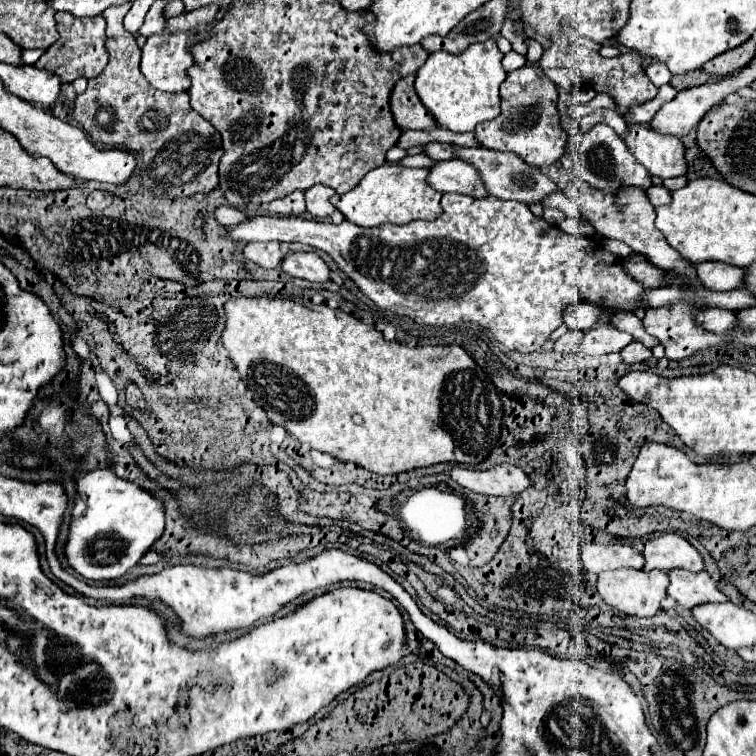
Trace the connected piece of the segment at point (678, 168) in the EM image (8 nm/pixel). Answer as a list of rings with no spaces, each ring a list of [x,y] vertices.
[[[630,124],[624,142],[652,176],[666,180],[686,174],[684,144],[678,138],[672,138],[670,134],[656,134],[656,130],[648,130],[648,124]]]

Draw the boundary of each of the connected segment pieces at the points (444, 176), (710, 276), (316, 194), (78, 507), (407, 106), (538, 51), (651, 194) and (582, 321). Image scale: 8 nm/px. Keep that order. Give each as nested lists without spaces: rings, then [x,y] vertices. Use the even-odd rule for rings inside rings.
[[[464,160],[438,162],[430,170],[430,184],[434,190],[438,190],[442,194],[460,192],[460,194],[466,194],[472,198],[486,198],[488,196],[484,182],[480,182],[478,170]]]
[[[704,262],[696,264],[696,270],[708,290],[736,290],[744,286],[744,268],[722,262]]]
[[[312,186],[306,190],[306,206],[308,212],[316,218],[328,218],[336,208],[330,204],[330,196],[336,192],[328,186]]]
[[[108,468],[78,472],[74,476],[78,494],[74,498],[72,522],[64,556],[68,564],[88,580],[118,580],[164,532],[164,504],[134,482],[118,478]]]
[[[406,76],[396,82],[390,96],[390,108],[396,124],[402,130],[432,130],[426,126],[436,126],[436,122],[432,122],[432,114],[428,114],[428,110],[424,110],[424,104],[418,102],[418,94],[414,90],[414,76]]]
[[[528,38],[528,54],[526,54],[528,62],[530,62],[530,64],[536,64],[536,62],[540,60],[542,52],[544,52],[544,48],[540,46],[540,42],[536,42],[534,38]]]
[[[652,186],[652,190],[648,190],[646,196],[650,198],[652,206],[662,206],[662,204],[668,204],[672,200],[670,190],[666,190],[664,186]]]
[[[574,302],[564,310],[564,322],[570,328],[578,328],[578,330],[590,330],[596,320],[598,320],[598,306],[592,306],[590,302]]]

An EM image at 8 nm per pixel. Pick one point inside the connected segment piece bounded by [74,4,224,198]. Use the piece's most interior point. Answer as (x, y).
(180, 151)

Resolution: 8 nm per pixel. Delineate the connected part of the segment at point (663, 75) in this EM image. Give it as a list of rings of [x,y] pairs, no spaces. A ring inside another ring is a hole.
[[[652,62],[648,68],[646,68],[646,74],[648,74],[648,78],[660,88],[660,86],[664,86],[664,84],[668,84],[668,80],[670,80],[670,70],[668,70],[668,66],[664,66],[664,62]]]

